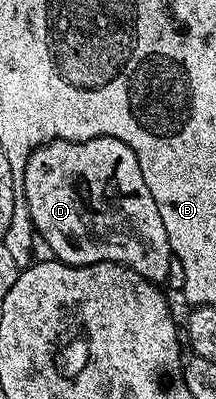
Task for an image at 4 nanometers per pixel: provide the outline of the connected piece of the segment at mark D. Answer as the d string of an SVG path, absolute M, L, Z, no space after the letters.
M110 136L90 140L51 140L48 144L39 145L30 154L19 184L34 233L45 239L46 246L53 251L50 253L61 263L122 264L135 270L135 274L144 280L164 285L169 276L173 251L167 242L167 229L163 226L159 206L155 206L151 190L147 190L143 170L139 170L139 158L135 158L135 150L131 150L127 142L119 142L119 138Z

